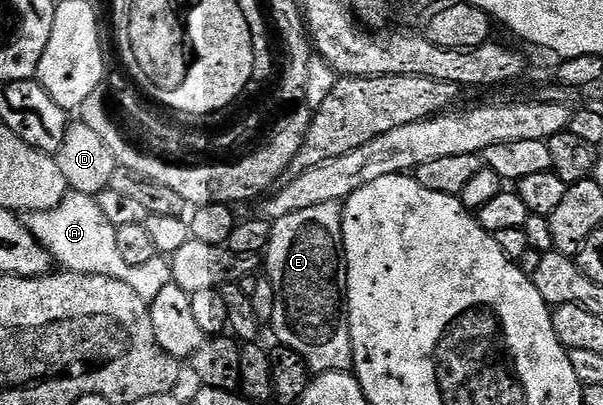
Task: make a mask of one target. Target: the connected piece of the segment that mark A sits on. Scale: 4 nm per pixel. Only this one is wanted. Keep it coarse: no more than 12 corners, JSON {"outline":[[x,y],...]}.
{"outline":[[94,196],[26,213],[60,269],[117,278],[148,302],[172,283],[157,254],[129,266]]}

